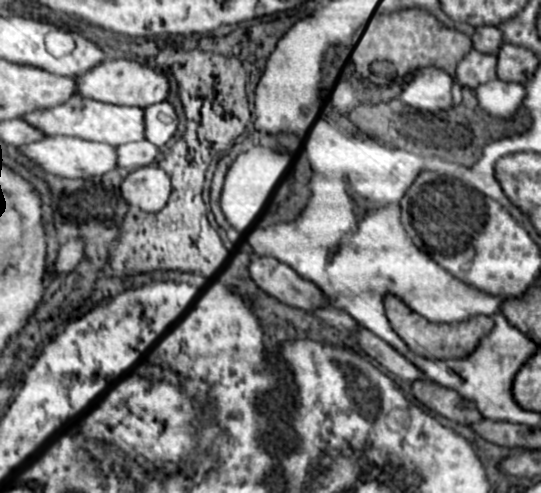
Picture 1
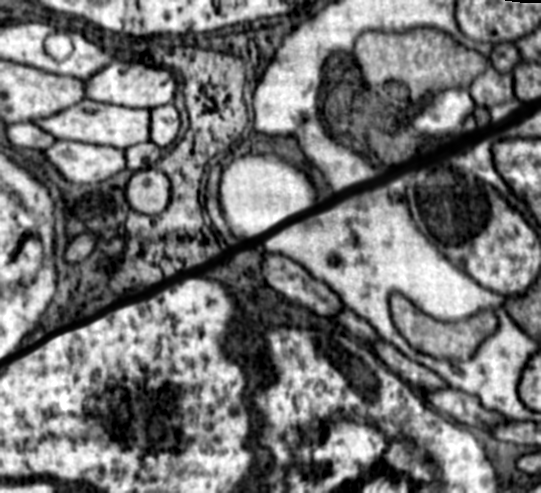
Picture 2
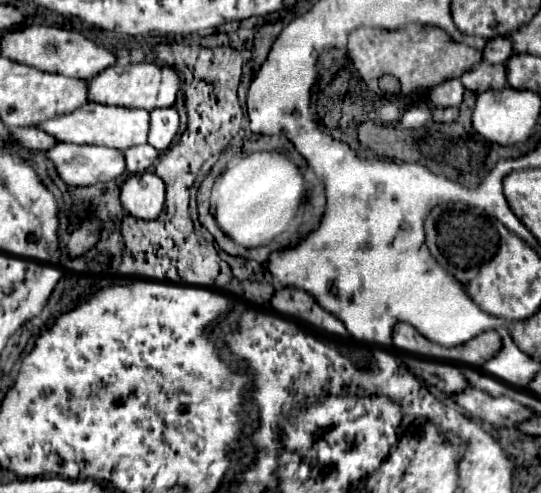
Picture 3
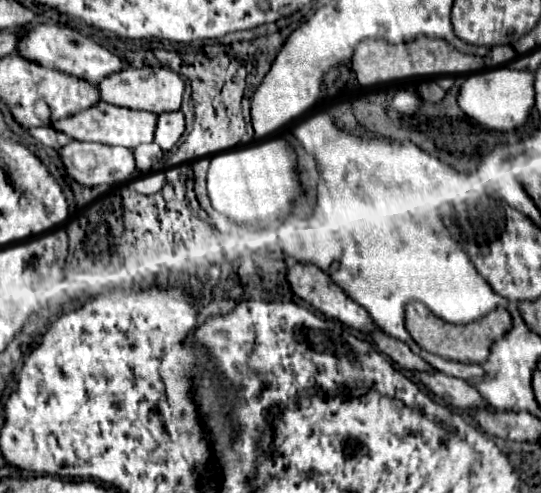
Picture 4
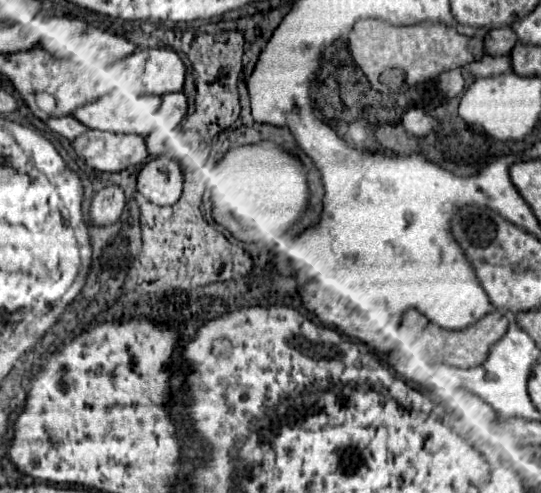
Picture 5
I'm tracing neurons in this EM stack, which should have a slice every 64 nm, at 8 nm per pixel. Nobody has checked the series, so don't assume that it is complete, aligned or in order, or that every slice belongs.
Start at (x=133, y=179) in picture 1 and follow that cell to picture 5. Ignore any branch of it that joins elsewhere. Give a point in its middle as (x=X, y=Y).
(x=160, y=181)

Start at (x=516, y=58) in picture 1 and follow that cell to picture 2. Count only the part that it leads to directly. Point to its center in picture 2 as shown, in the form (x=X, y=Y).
(x=534, y=84)

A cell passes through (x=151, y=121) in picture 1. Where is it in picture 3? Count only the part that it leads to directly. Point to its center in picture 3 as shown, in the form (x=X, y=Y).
(x=163, y=124)

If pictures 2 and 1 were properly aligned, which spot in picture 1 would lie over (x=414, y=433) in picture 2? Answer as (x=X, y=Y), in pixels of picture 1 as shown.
(x=412, y=435)

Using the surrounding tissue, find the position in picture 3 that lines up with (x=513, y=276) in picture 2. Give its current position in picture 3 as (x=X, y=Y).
(x=516, y=299)

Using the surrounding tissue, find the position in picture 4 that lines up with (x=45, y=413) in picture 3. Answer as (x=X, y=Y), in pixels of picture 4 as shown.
(x=44, y=415)

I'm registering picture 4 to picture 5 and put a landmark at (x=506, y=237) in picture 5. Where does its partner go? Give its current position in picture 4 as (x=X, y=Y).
(x=512, y=229)

